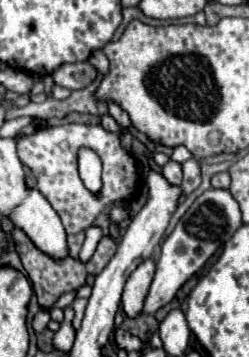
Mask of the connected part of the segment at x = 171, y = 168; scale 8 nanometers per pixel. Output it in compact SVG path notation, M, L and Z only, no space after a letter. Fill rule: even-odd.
M168 160L166 166L162 168L162 176L164 176L172 186L178 186L180 180L182 180L182 168L180 168L180 164Z

